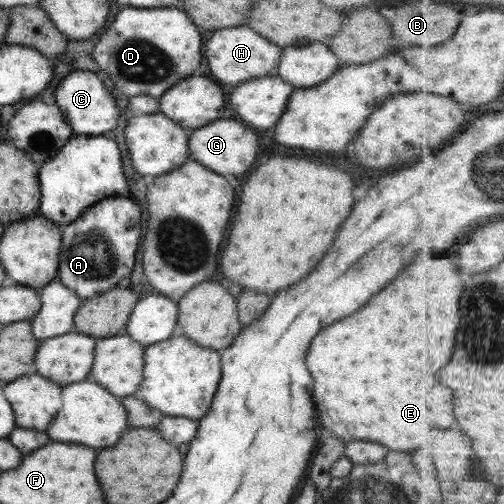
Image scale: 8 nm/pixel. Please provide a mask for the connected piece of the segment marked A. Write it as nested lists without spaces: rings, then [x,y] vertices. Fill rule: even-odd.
[[[123,196],[101,199],[84,208],[61,232],[56,280],[73,290],[81,300],[96,297],[116,287],[117,281],[127,276],[133,268],[137,242],[141,236],[139,218],[141,212],[137,204]],[[85,240],[91,242],[85,244]]]

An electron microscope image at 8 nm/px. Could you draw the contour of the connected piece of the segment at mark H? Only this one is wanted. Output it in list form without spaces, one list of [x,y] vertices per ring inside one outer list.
[[[246,25],[236,27],[222,28],[216,30],[215,34],[207,40],[207,44],[203,46],[203,66],[207,64],[209,74],[225,84],[235,84],[237,86],[249,78],[259,78],[259,76],[267,76],[269,72],[274,74],[275,66],[279,62],[279,48],[269,44],[267,40],[263,40],[261,36],[257,36]]]

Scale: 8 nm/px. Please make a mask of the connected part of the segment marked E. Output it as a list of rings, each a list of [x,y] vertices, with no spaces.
[[[433,258],[433,260],[415,260],[411,262],[409,266],[405,266],[397,278],[393,282],[389,282],[383,290],[379,290],[375,296],[371,296],[363,308],[355,310],[351,316],[347,318],[341,318],[333,324],[329,324],[327,328],[323,328],[319,334],[313,336],[311,340],[311,346],[305,354],[305,364],[307,364],[307,370],[311,374],[311,396],[313,396],[313,402],[315,402],[315,410],[317,410],[317,418],[319,418],[319,424],[331,432],[335,438],[341,438],[343,442],[349,442],[349,440],[367,440],[367,442],[377,442],[377,444],[383,444],[385,448],[389,450],[397,450],[407,452],[407,450],[413,451],[413,448],[417,446],[423,446],[423,432],[429,432],[429,446],[431,446],[431,432],[437,430],[437,428],[455,428],[457,420],[455,420],[455,414],[453,414],[453,388],[445,386],[443,382],[439,382],[435,378],[435,374],[451,360],[453,356],[453,348],[455,348],[455,334],[457,334],[457,328],[461,324],[459,320],[459,298],[461,298],[461,292],[463,292],[463,278],[459,276],[459,270],[457,266],[449,260],[449,258]]]

